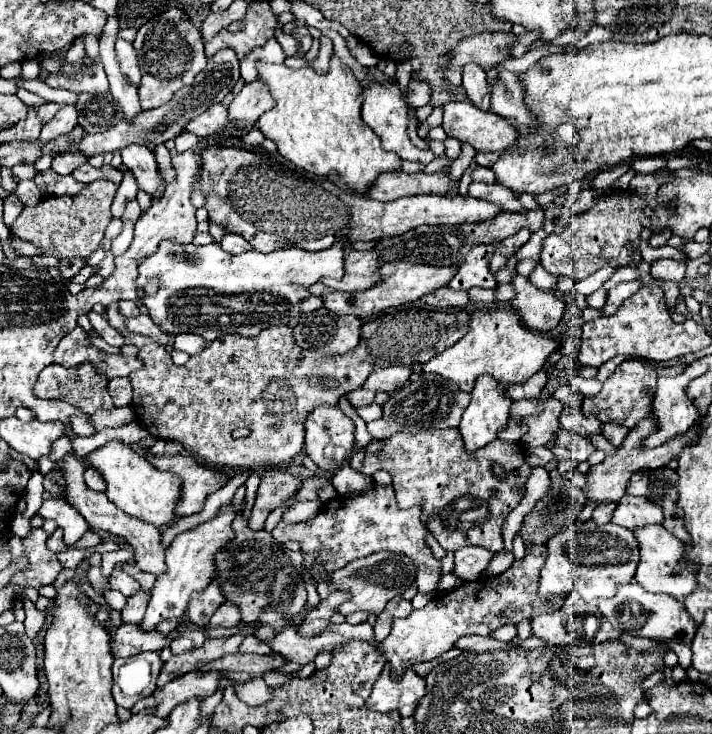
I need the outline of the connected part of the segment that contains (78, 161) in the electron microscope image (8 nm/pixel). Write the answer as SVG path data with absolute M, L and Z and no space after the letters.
M63 153L53 159L53 171L59 175L71 175L77 167L87 163L89 157L85 153Z

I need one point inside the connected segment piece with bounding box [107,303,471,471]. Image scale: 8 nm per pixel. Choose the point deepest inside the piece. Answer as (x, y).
(268, 383)

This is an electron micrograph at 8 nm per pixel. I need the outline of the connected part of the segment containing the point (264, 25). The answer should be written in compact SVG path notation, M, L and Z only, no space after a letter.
M255 1L247 7L247 13L241 21L231 23L223 31L219 31L215 35L215 39L205 43L205 55L211 57L219 49L231 47L235 53L239 53L237 57L243 59L251 49L255 49L255 47L263 45L267 39L275 37L277 25L279 25L277 15L273 15L273 11L269 9L269 3Z

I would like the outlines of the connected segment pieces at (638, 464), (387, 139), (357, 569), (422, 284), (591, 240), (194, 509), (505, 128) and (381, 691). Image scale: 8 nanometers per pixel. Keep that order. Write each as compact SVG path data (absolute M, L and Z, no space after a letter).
M649 415L645 417L643 421L637 423L637 429L629 431L629 435L625 437L623 445L619 447L619 451L615 455L609 455L605 457L603 463L599 465L593 465L593 471L587 475L587 489L585 489L585 497L589 501L597 501L597 503L603 503L603 501L619 501L623 495L625 495L625 489L627 489L627 483L631 479L633 473L639 473L639 471L655 471L655 469L663 469L669 465L671 459L677 459L683 451L683 447L687 447L691 441L689 435L677 435L673 439L669 439L665 445L659 445L655 449L649 449L643 445L643 439L651 433L657 431L657 423L655 419Z
M371 77L369 79L369 87L365 89L365 99L363 99L363 109L361 109L361 117L365 121L367 127L373 129L373 133L381 139L381 145L385 151L393 151L397 153L401 159L405 161L419 161L423 165L429 165L433 161L433 153L431 151L421 151L417 149L409 135L407 135L407 125L409 125L409 107L407 103L403 101L403 93L399 89L397 83L391 83L391 81L373 81Z
M377 551L367 557L351 561L343 569L337 569L333 573L331 589L345 589L345 591L353 593L351 601L339 605L339 613L351 615L355 611L369 611L373 615L379 615L393 597L405 593L415 583L415 575L417 575L417 567L413 565L413 561L409 557L389 553L389 551Z
M393 261L393 263L385 263L381 267L381 275L383 281L367 291L359 291L359 293L343 293L343 291L335 291L335 293L327 293L323 295L323 303L329 311L337 313L337 315L357 315L359 319L367 319L371 315L377 315L389 307L397 307L403 303L411 303L427 293L433 293L441 287L447 287L447 283L451 281L451 277L457 273L459 265L451 265L451 267L435 267L435 265L423 265L423 263L405 263L405 261Z
M619 189L607 191L605 195L601 195L599 203L593 209L573 217L571 223L561 233L545 237L541 249L541 265L555 277L567 275L573 279L583 279L605 265L621 267L621 265L641 263L639 255L629 255L625 249L627 241L639 245L639 233L643 229L639 225L641 209L643 209L643 199L637 193Z
M133 445L133 451L137 455L147 455L147 461L155 465L157 469L177 473L183 479L183 489L181 489L181 501L177 503L177 515L193 515L199 513L205 505L205 499L221 489L227 481L229 475L223 471L207 469L199 461L195 461L191 455L163 455L155 457L149 453L149 449L141 445Z
M469 101L443 107L443 129L449 137L467 141L475 151L501 151L519 139L519 129L507 119L481 111Z
M385 665L379 679L373 685L373 693L367 699L369 709L373 711L393 711L397 709L401 717L411 717L419 699L425 695L425 679L417 677L413 669L405 669L405 675L395 681Z

